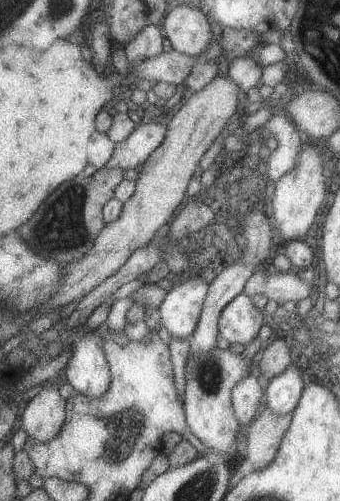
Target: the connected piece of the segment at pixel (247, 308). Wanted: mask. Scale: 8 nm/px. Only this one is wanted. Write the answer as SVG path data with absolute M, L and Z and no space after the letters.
M240 292L224 307L219 317L220 339L224 337L230 345L243 348L258 336L267 316L246 292Z

